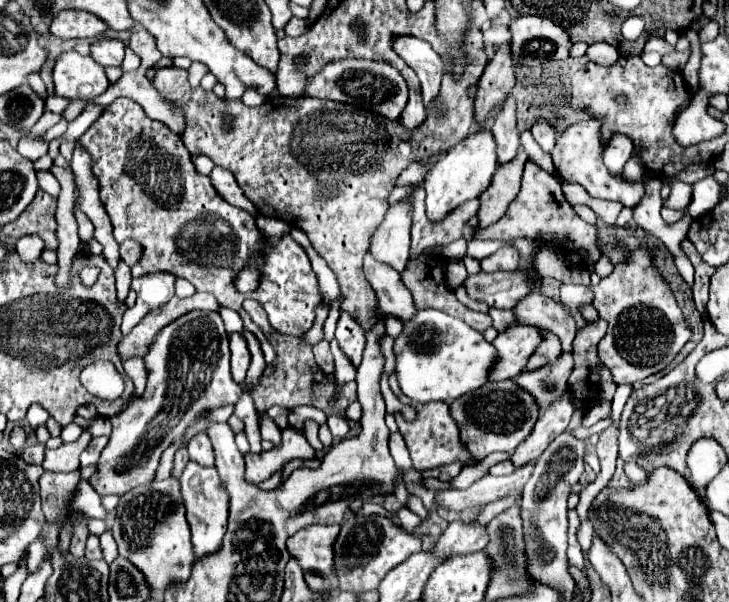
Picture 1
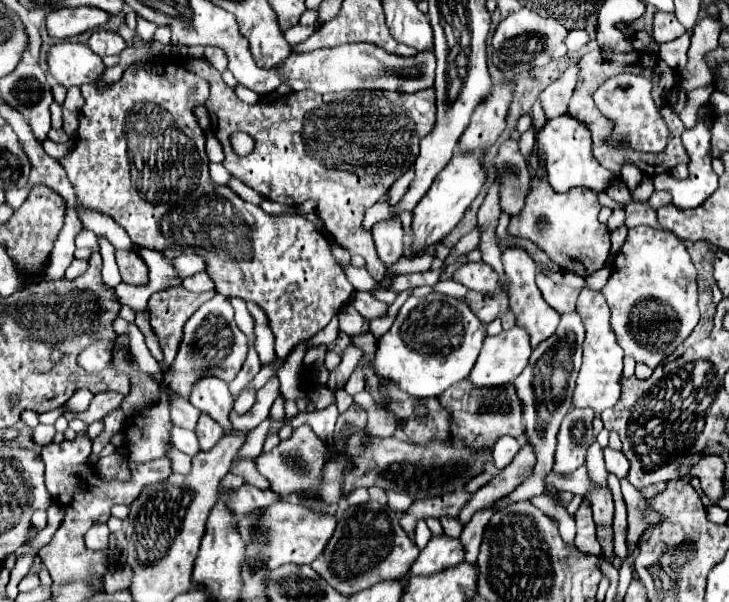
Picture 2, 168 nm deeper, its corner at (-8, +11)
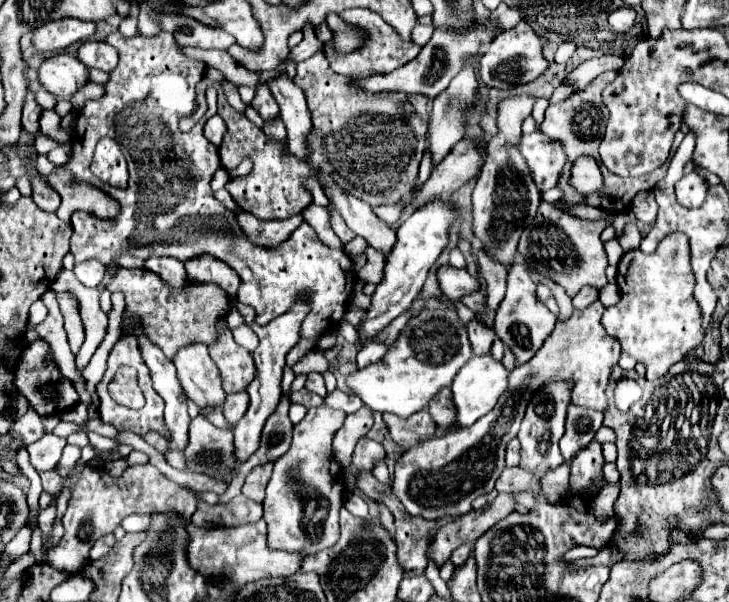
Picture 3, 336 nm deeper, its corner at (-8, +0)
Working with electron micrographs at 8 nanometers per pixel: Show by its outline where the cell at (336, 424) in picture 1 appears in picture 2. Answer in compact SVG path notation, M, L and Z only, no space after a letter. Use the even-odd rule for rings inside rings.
M361 367L349 377L349 381L347 381L347 385L345 385L345 391L351 395L351 397L355 397L359 391L363 391L363 371L361 371Z

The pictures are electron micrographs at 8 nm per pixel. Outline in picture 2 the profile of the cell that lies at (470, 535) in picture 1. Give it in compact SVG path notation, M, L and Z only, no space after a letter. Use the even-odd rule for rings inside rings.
M433 535L427 547L419 553L417 561L411 565L411 575L431 575L465 559L465 549L459 539L449 535Z

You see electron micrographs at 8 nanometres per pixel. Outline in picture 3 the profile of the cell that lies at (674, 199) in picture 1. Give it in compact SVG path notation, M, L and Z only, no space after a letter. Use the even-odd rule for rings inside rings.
M645 190L645 192L639 192L633 202L631 202L631 210L635 212L637 220L643 222L643 224L653 224L655 218L657 218L657 202L655 202L655 196L651 190Z

